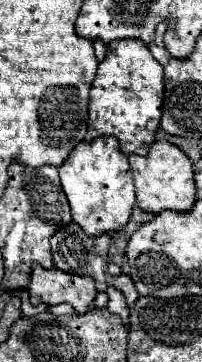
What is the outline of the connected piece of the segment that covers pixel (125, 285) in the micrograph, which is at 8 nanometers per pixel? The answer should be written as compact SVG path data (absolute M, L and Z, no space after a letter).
M70 221L68 225L60 227L54 235L52 235L52 255L54 255L54 267L56 269L62 269L66 273L74 273L74 275L88 275L96 281L96 289L98 291L106 291L108 285L114 285L116 289L120 289L126 297L126 303L128 307L132 307L132 303L138 299L138 293L134 289L134 283L128 275L118 275L118 277L112 277L108 275L108 245L110 245L110 235L104 233L100 237L90 237L90 235L84 235L84 231L80 229L78 223Z

